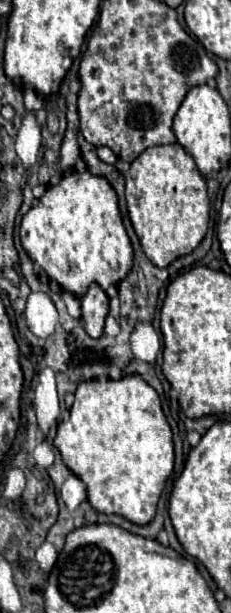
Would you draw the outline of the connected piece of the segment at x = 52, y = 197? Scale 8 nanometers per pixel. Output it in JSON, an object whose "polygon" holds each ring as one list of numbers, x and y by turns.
{"polygon":[[68,171,56,185,48,185,46,193,38,199,38,203,24,215,20,225,20,239,38,269,42,269,52,281,76,297,82,297,88,291,90,283,100,283,100,287,108,289,116,285,120,279,128,275,132,269,132,243,124,229,118,195,108,183,106,177,92,175,86,171]]}

